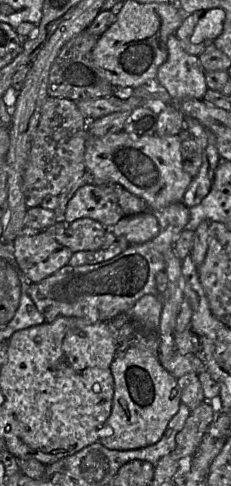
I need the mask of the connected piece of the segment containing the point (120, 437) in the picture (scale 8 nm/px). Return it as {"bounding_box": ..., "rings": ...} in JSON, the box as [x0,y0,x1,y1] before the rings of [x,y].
{"bounding_box":[99,347,181,451],"rings":[[[136,347],[117,355],[111,364],[111,372],[114,379],[112,408],[99,442],[107,449],[118,451],[141,449],[157,443],[181,404],[177,379],[162,366],[158,356]]]}

